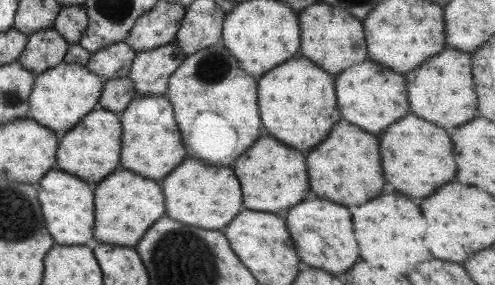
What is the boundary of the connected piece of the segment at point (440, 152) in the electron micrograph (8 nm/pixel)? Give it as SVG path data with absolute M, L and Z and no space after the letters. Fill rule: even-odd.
M406 114L380 134L380 158L384 180L392 184L394 190L412 198L424 198L432 194L432 190L450 182L456 172L452 160L452 144L446 132L440 126L424 122L414 114Z

